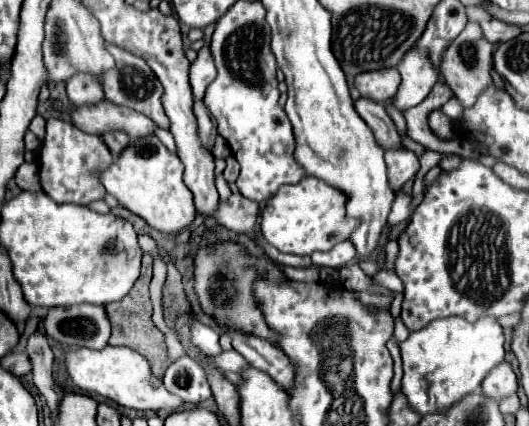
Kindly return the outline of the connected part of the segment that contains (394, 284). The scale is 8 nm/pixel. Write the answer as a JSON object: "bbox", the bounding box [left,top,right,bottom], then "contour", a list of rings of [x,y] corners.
{"bbox":[377,271,403,293],"contour":[[[379,271],[377,273],[377,281],[381,281],[381,285],[393,293],[403,293],[403,283],[395,273],[389,271]]]}

